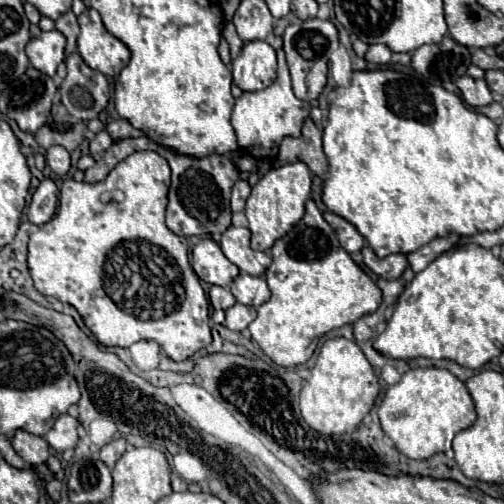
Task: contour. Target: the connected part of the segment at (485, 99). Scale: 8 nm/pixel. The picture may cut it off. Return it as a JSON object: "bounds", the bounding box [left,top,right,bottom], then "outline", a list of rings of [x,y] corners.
{"bounds":[456,76,492,108],"outline":[[[460,76],[456,82],[458,90],[462,92],[462,98],[468,106],[478,108],[478,106],[486,106],[492,102],[492,92],[486,84],[486,80],[476,80],[470,76]]]}

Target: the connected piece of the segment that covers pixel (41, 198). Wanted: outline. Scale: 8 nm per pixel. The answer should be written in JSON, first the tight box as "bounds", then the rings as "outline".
{"bounds":[28,178,58,224],"outline":[[[46,178],[40,182],[40,186],[32,196],[32,202],[28,206],[28,220],[32,224],[46,224],[54,216],[56,206],[58,206],[58,188],[50,178]]]}

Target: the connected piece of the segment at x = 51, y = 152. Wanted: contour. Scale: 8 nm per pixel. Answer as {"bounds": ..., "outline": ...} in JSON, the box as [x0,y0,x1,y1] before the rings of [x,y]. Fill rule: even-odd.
{"bounds":[46,146,70,176],"outline":[[[52,146],[46,150],[46,164],[58,176],[64,176],[70,170],[70,154],[62,146]]]}

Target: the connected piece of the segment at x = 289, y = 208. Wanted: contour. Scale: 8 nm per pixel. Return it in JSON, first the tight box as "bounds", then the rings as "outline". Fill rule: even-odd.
{"bounds":[244,162,312,252],"outline":[[[304,162],[272,168],[268,174],[264,174],[258,180],[258,184],[252,188],[252,194],[244,210],[250,222],[254,250],[260,252],[270,250],[278,238],[282,238],[294,224],[298,224],[298,220],[304,216],[304,204],[310,198],[310,186],[312,186],[312,176]]]}

